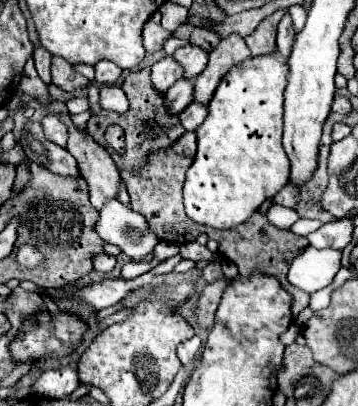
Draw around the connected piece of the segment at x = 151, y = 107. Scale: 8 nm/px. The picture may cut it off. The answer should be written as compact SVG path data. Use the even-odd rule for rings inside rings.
M141 68L141 70L135 70L131 72L121 88L125 90L127 88L127 98L129 98L129 110L125 114L117 114L117 112L107 112L107 110L101 110L99 114L91 116L89 122L87 122L87 136L93 138L97 144L101 144L103 148L107 148L105 140L103 140L103 134L105 134L105 128L109 124L119 124L123 130L125 130L125 142L127 142L127 150L123 156L117 156L113 150L109 150L113 162L117 164L119 170L127 170L127 166L139 166L137 170L143 170L147 164L149 164L149 154L161 150L161 148L169 148L173 146L173 142L177 142L177 138L181 138L185 134L185 128L181 126L181 120L179 120L179 114L173 114L169 110L169 106L165 104L165 94L157 92L151 84L151 78L149 78L149 68Z

